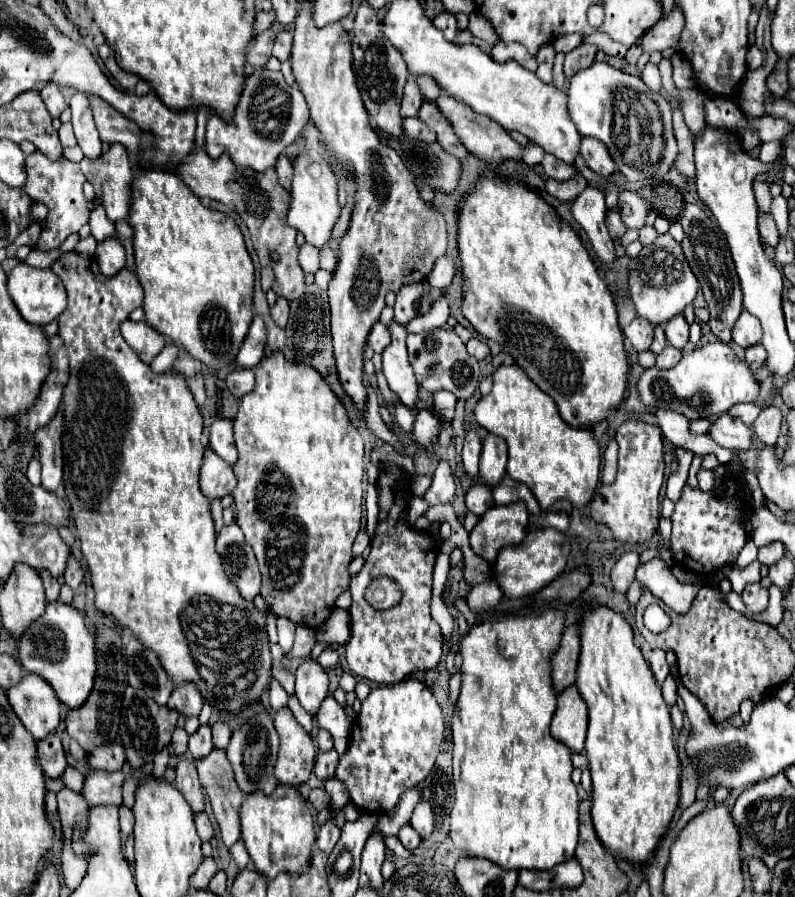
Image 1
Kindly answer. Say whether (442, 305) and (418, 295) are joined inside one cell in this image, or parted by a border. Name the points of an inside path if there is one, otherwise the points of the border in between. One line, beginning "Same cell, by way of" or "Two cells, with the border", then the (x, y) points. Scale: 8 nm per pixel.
Two cells, with the border (406, 327), (411, 320), (419, 317), (422, 313), (426, 313), (434, 296)

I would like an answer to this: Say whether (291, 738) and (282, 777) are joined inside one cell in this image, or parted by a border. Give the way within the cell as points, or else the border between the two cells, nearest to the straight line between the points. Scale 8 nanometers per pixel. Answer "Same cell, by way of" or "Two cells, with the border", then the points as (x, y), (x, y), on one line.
Same cell, by way of (281, 757)

